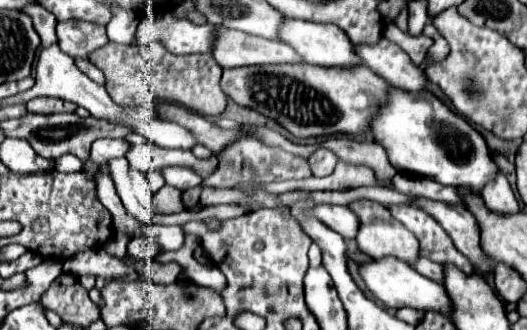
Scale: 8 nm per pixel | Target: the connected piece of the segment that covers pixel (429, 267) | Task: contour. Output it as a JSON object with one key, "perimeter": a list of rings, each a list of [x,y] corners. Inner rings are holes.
{"perimeter":[[[419,256],[411,266],[413,266],[419,274],[423,274],[423,276],[427,276],[427,278],[431,278],[431,280],[435,280],[435,282],[441,282],[441,284],[443,284],[443,266],[441,266],[441,264],[431,262],[429,258]]]}

